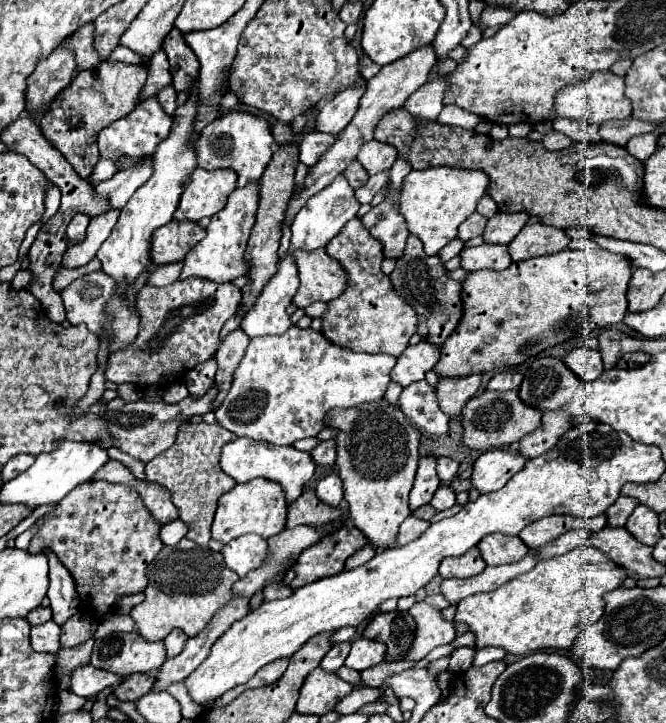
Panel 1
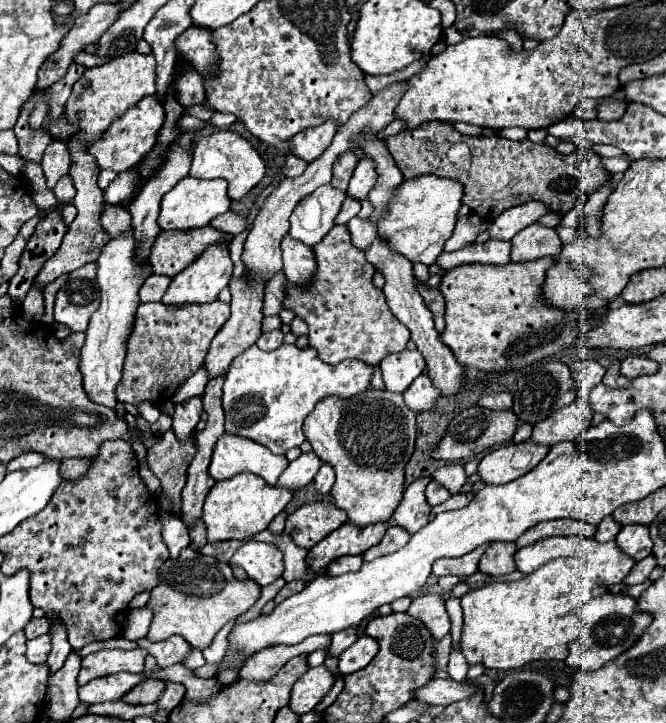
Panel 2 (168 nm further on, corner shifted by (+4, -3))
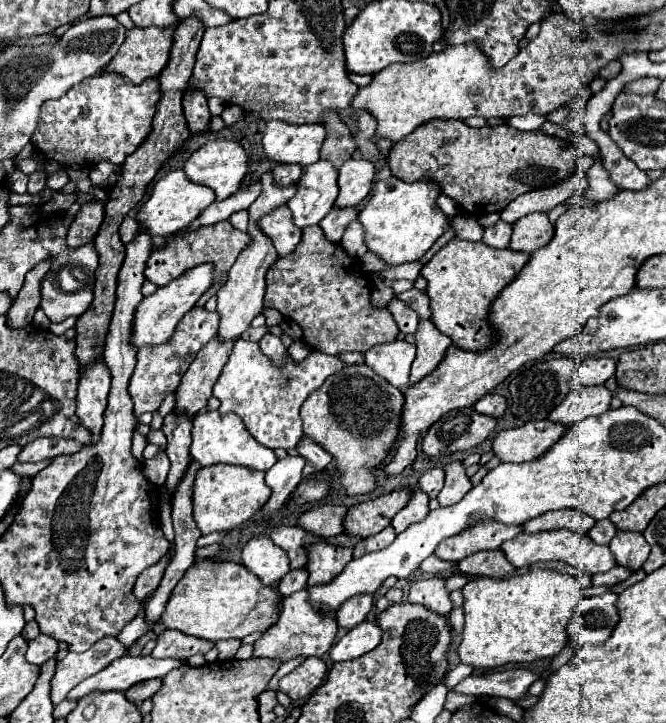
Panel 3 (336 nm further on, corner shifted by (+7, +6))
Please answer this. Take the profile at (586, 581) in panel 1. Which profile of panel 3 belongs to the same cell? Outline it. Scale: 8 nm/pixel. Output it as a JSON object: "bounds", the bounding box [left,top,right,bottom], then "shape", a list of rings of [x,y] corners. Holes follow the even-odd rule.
{"bounds":[458,568,582,668],"shape":[[[532,568],[526,574],[512,576],[506,580],[480,578],[468,582],[462,592],[466,624],[458,654],[464,664],[470,664],[474,668],[498,668],[508,662],[532,662],[556,656],[566,646],[566,624],[570,622],[572,610],[582,598],[582,588],[578,586],[576,578],[570,574],[562,574],[554,568]]]}

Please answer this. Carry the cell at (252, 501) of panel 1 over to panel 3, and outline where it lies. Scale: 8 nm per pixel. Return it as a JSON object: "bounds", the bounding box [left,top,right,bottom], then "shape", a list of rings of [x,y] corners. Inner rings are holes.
{"bounds":[194,466,272,534],"shape":[[[210,466],[200,468],[194,482],[194,520],[202,534],[232,530],[254,516],[270,498],[272,490],[264,482],[264,472],[246,466]]]}

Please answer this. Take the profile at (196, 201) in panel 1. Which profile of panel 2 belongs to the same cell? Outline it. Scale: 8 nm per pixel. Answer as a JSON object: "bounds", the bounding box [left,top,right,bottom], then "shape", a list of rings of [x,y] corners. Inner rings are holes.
{"bounds":[159,177,229,231],"shape":[[[183,177],[169,193],[161,199],[161,213],[159,213],[159,227],[163,231],[189,231],[209,225],[209,221],[225,211],[229,211],[229,197],[227,197],[227,183],[223,179],[201,181],[193,177]]]}

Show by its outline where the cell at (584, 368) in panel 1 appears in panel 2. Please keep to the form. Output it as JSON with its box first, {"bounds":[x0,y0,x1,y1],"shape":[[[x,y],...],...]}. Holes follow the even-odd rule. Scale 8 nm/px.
{"bounds":[575,361,605,395],"shape":[[[581,361],[575,371],[575,383],[579,395],[589,395],[593,385],[599,385],[605,375],[605,367],[597,361]]]}

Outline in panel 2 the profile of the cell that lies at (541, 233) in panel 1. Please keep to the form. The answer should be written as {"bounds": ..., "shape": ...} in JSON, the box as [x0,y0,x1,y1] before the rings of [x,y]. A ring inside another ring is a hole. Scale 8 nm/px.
{"bounds":[511,223,561,261],"shape":[[[533,223],[511,239],[511,261],[533,261],[541,257],[557,257],[561,253],[561,239],[555,229]]]}

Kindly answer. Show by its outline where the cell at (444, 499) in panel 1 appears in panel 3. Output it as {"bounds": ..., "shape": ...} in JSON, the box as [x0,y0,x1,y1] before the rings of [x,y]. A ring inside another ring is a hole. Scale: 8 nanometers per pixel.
{"bounds":[420,468,444,498],"shape":[[[432,468],[428,470],[422,478],[420,478],[420,488],[430,496],[430,498],[436,498],[438,492],[442,490],[444,486],[444,470],[442,468]]]}

